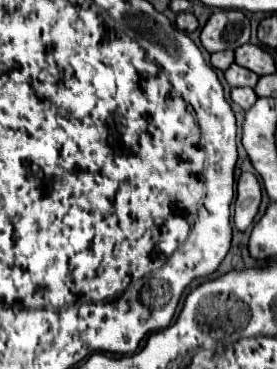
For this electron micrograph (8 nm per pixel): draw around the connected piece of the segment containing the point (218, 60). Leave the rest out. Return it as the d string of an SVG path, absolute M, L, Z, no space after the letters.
M232 51L212 53L210 63L212 63L212 67L216 67L216 69L220 69L220 71L226 71L226 69L228 69L228 67L234 63L234 53L232 53Z

